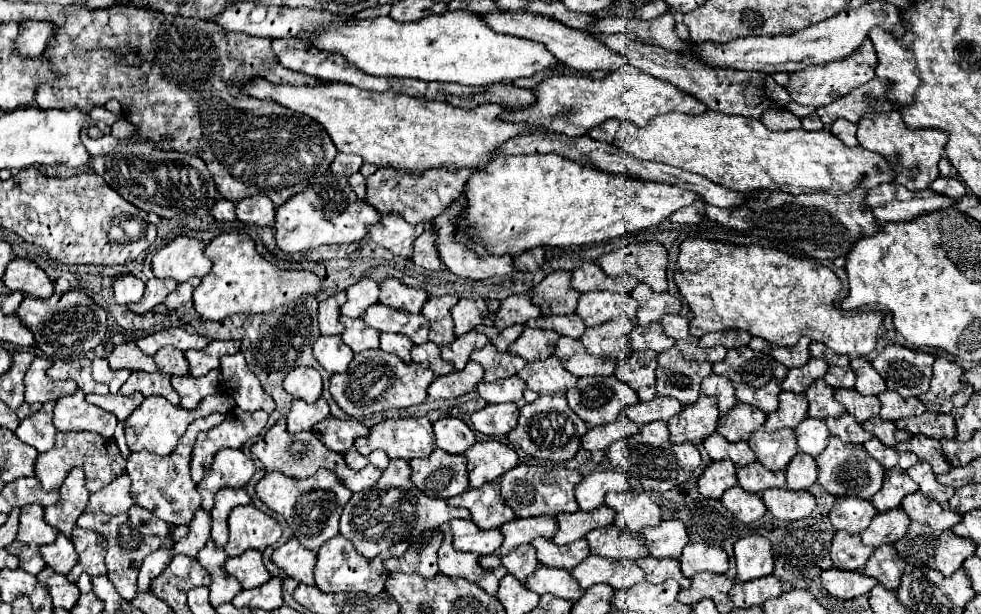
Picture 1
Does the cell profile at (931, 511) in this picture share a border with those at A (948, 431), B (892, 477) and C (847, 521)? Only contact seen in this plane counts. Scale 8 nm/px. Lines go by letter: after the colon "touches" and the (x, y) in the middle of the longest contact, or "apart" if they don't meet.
A: apart
B: touches (905, 496)
C: apart

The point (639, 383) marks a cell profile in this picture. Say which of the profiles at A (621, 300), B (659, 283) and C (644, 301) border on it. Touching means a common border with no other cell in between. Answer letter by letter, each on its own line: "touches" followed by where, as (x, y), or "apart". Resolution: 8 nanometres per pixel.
A: apart
B: apart
C: apart

